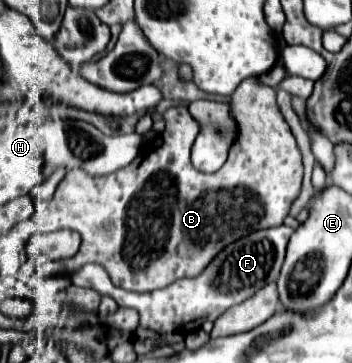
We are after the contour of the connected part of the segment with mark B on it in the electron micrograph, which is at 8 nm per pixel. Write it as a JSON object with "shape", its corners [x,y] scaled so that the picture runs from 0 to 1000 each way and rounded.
{"shape":[[[736,215],[690,220],[662,253],[656,314],[668,314],[668,331],[679,336],[679,391],[656,402],[645,446],[611,479],[565,474],[543,452],[537,424],[548,402],[548,369],[565,364],[565,342],[543,325],[531,292],[520,287],[480,298],[466,311],[474,347],[457,375],[412,391],[372,457],[338,463],[298,485],[259,485],[236,463],[196,468],[168,507],[168,523],[179,529],[156,534],[179,551],[168,562],[145,556],[145,639],[168,628],[219,634],[236,667],[207,711],[179,716],[185,749],[202,755],[247,722],[276,722],[310,749],[327,788],[372,804],[435,804],[491,782],[497,771],[565,760],[594,722],[668,661],[730,634],[798,623],[821,595],[832,551],[855,529],[861,452],[844,391],[787,298],[781,248],[741,231]]]}

